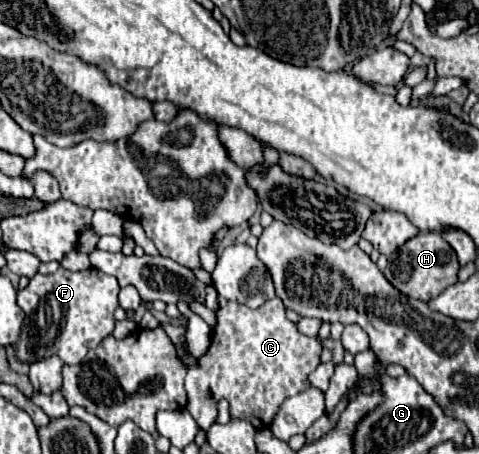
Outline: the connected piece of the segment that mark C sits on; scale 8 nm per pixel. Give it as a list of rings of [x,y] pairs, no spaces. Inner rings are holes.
[[[272,298],[254,310],[238,302],[224,302],[216,316],[218,326],[210,348],[200,358],[200,366],[192,366],[186,374],[186,410],[202,430],[208,430],[216,420],[218,400],[226,398],[232,418],[248,420],[256,428],[268,428],[278,406],[288,396],[308,388],[306,376],[320,364],[322,346],[318,338],[298,334],[294,322],[286,320],[280,298]],[[208,390],[214,398],[206,396]]]

